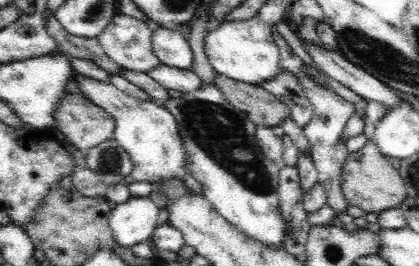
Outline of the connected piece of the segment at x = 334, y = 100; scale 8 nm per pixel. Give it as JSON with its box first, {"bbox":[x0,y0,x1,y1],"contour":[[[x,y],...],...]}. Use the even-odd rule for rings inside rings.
{"bbox":[274,30,353,216],"contour":[[[275,30],[274,41],[280,50],[280,68],[288,70],[293,74],[296,74],[303,85],[306,92],[306,97],[310,100],[313,105],[313,116],[311,120],[303,126],[302,131],[305,138],[307,138],[308,144],[312,146],[312,159],[315,163],[316,169],[318,170],[318,181],[323,185],[325,189],[325,202],[333,208],[336,216],[346,213],[347,207],[350,204],[346,201],[346,198],[341,192],[341,166],[343,166],[343,160],[347,158],[347,149],[345,145],[339,144],[339,138],[341,138],[341,133],[345,124],[351,116],[353,115],[353,105],[341,98],[341,96],[335,94],[335,91],[329,91],[317,85],[313,79],[305,73],[303,69],[304,62],[291,51],[291,47],[287,45],[287,41],[277,33]]]}

